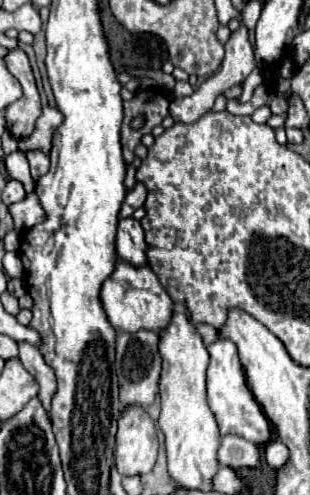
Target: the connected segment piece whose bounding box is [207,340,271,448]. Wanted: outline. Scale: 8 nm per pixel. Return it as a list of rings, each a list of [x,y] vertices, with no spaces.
[[[217,340],[209,344],[207,350],[211,354],[211,362],[207,368],[207,402],[211,412],[215,414],[221,436],[235,434],[253,442],[257,448],[265,446],[271,440],[271,424],[267,416],[261,412],[261,406],[253,398],[245,382],[245,372],[237,356],[237,346],[231,340]]]

